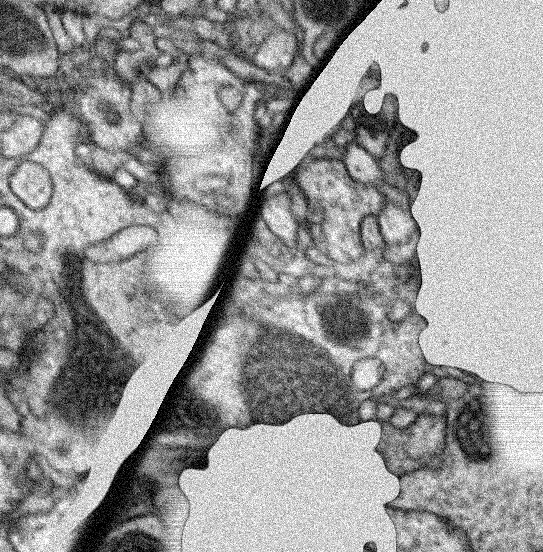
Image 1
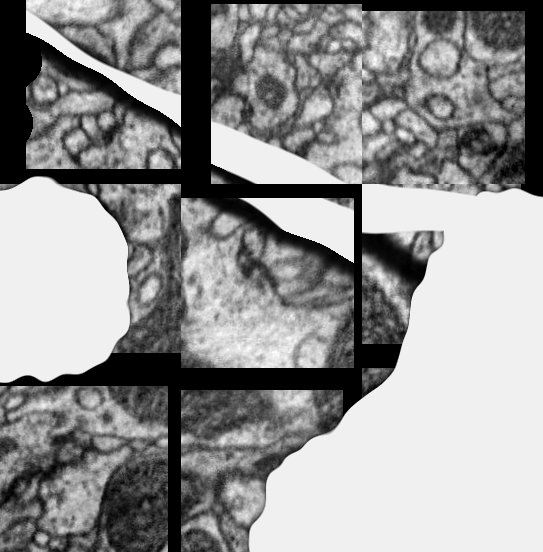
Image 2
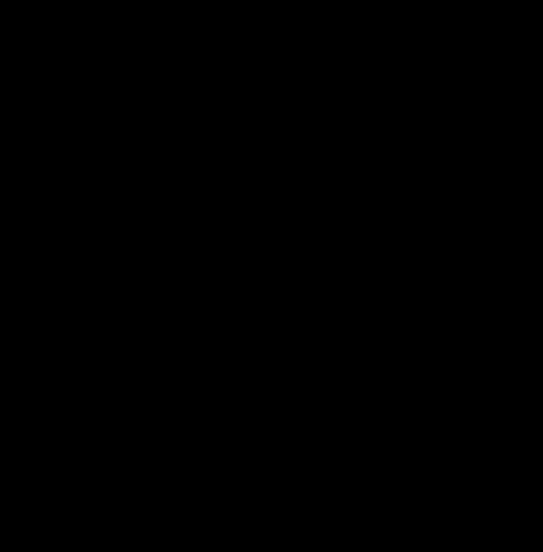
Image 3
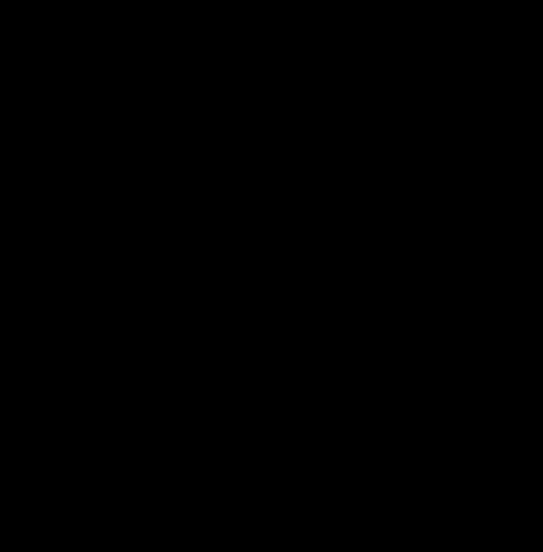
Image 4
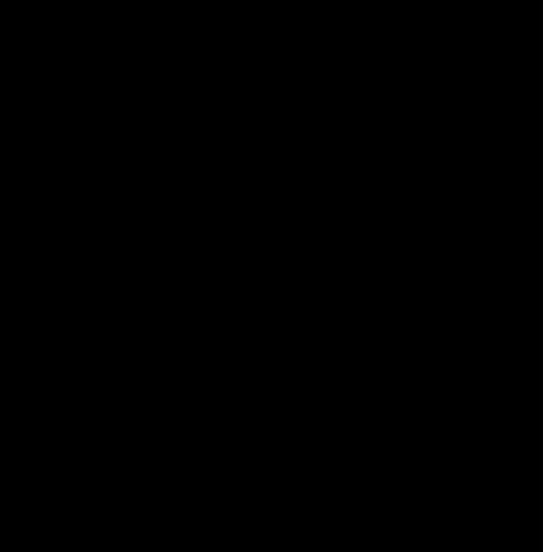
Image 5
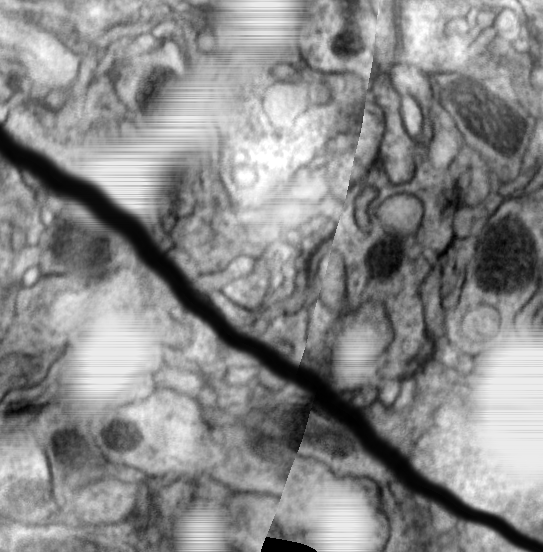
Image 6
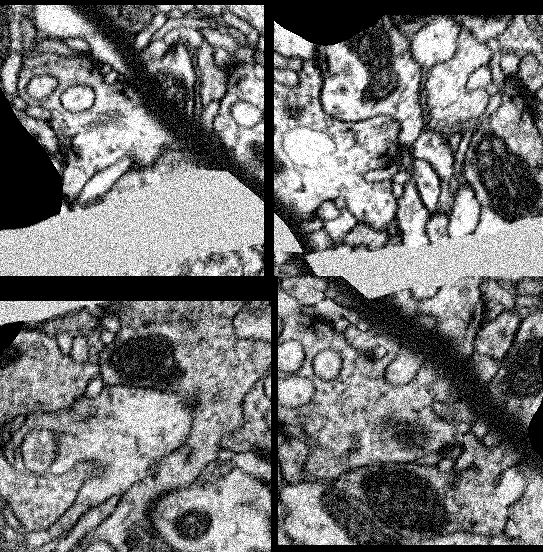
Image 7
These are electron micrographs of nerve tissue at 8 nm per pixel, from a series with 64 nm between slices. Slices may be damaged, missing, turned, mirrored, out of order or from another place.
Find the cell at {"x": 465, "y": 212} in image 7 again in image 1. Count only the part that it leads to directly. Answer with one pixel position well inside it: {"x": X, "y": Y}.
{"x": 397, "y": 226}

